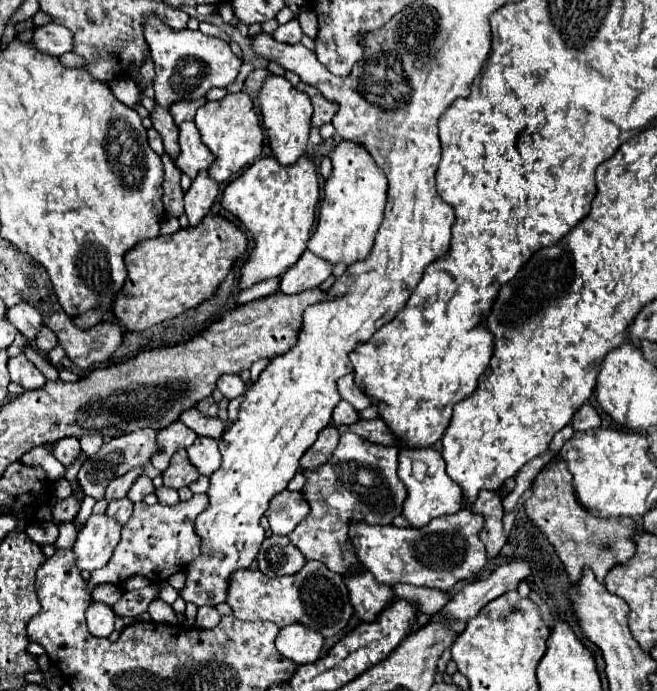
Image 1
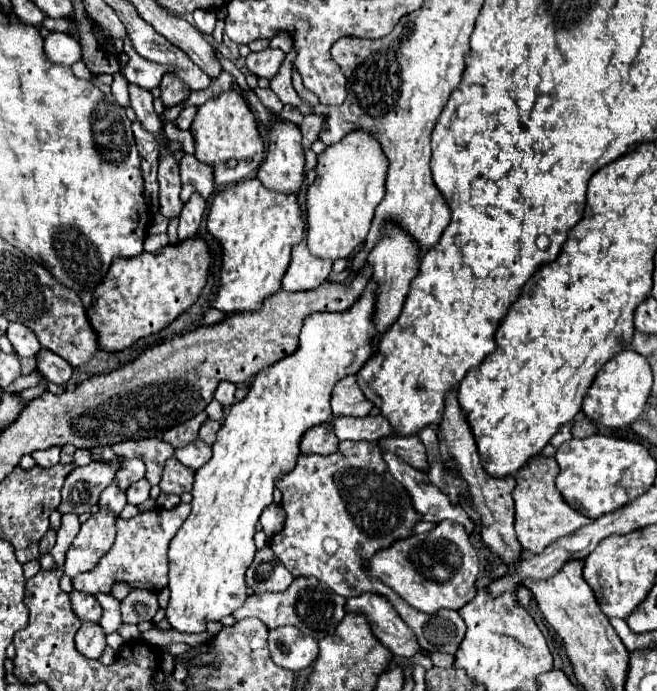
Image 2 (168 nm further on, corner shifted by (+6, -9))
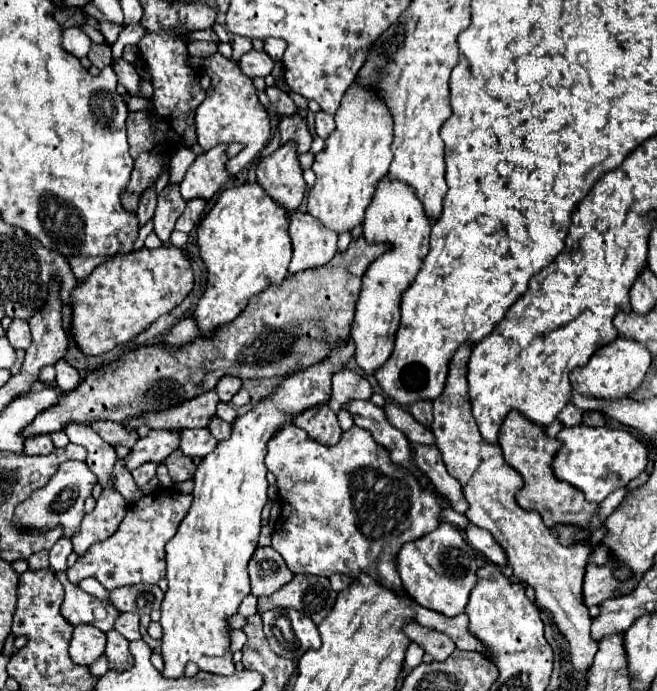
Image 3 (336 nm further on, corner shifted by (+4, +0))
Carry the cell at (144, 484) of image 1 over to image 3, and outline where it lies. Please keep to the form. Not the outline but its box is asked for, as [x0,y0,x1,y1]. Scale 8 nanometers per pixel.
[132,464,158,488]

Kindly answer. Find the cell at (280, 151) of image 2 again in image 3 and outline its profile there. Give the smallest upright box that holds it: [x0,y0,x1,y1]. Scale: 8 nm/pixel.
[256,142,306,210]

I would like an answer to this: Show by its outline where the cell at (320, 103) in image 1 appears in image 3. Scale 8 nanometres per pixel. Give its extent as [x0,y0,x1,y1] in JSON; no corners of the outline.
[280,112,312,152]

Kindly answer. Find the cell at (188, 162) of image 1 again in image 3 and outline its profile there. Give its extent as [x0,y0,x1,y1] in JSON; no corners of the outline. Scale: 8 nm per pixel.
[180,146,228,200]

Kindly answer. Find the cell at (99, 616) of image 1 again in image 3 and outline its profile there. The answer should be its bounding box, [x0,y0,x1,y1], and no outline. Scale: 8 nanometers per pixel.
[70,624,106,666]

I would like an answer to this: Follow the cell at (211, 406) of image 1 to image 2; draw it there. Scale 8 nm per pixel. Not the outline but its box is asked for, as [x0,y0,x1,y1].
[160,411,206,447]

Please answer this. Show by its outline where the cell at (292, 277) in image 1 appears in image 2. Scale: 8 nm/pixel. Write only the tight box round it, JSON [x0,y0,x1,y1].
[282,241,332,293]

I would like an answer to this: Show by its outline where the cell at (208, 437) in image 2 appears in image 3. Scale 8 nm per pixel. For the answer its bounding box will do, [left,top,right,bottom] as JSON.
[208,416,230,440]

